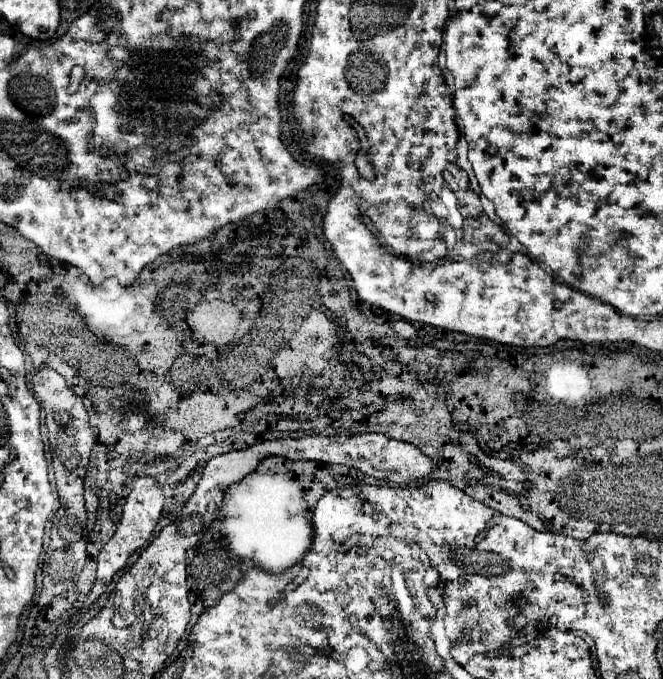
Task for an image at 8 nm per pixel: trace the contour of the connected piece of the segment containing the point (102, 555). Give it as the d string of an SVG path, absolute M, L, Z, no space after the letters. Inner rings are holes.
M137 478L135 482L135 488L131 490L131 494L127 496L127 504L123 506L123 518L113 534L113 538L103 546L103 550L99 552L97 560L99 560L99 568L97 568L97 580L101 582L111 582L113 576L121 570L127 568L127 562L129 558L141 550L147 540L151 538L159 518L161 518L161 512L163 512L163 494L161 494L161 488L153 482L153 478Z

